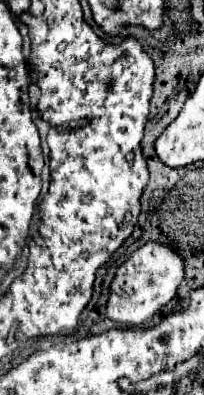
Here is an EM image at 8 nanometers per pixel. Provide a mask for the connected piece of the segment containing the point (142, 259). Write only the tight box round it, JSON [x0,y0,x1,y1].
[106,242,184,326]

